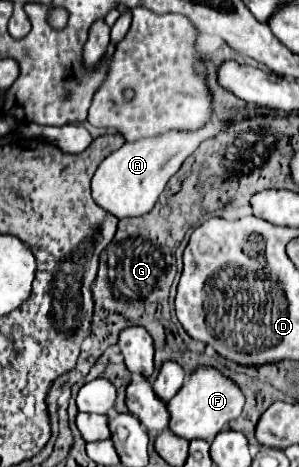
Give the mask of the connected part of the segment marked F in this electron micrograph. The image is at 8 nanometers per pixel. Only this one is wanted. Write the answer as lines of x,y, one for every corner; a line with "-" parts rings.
198,367
190,377
188,383
168,401
170,407
170,423
168,429
186,439
214,439
232,419
236,419
244,407
244,395
236,383
226,379
212,367

